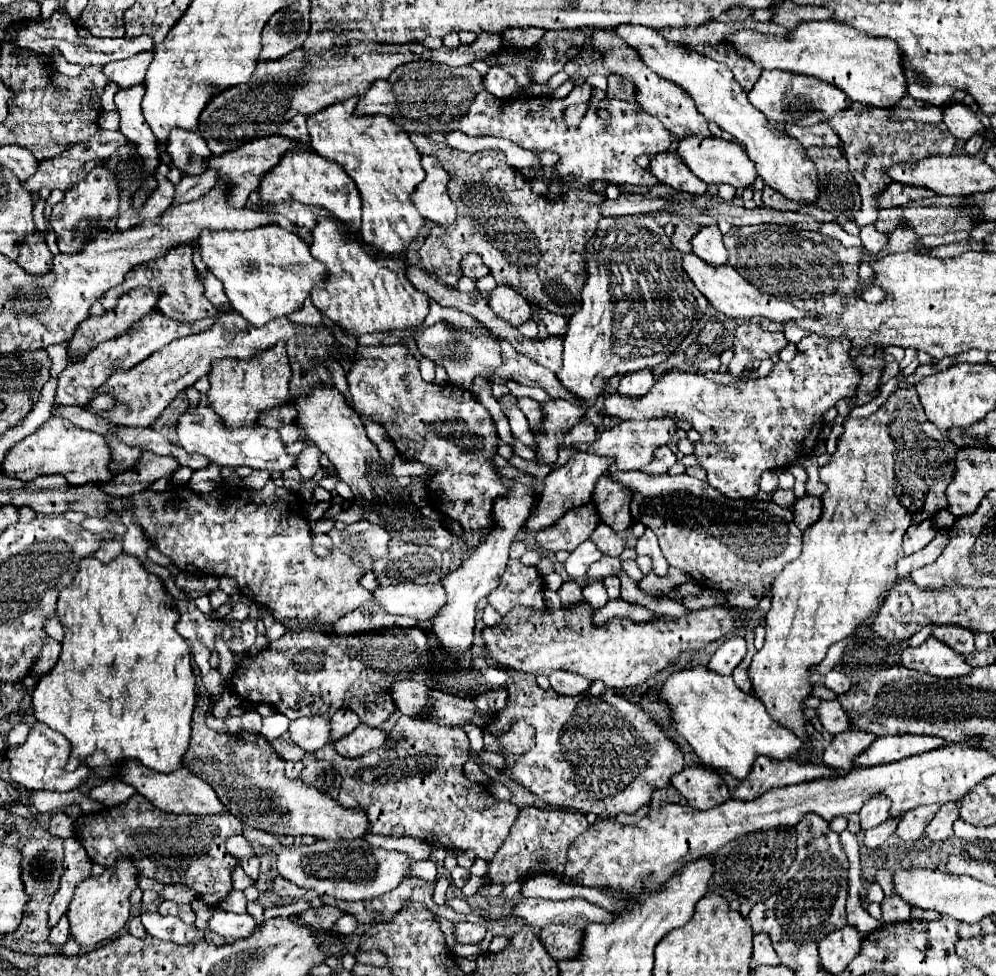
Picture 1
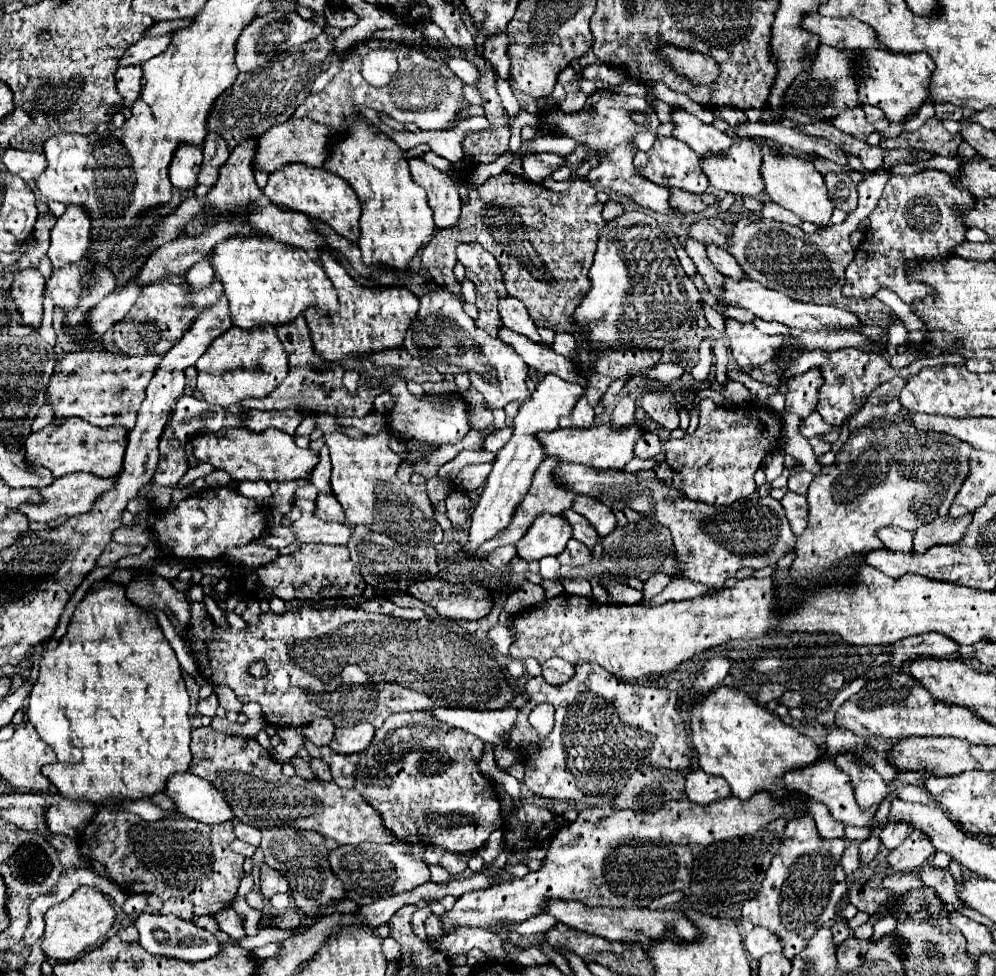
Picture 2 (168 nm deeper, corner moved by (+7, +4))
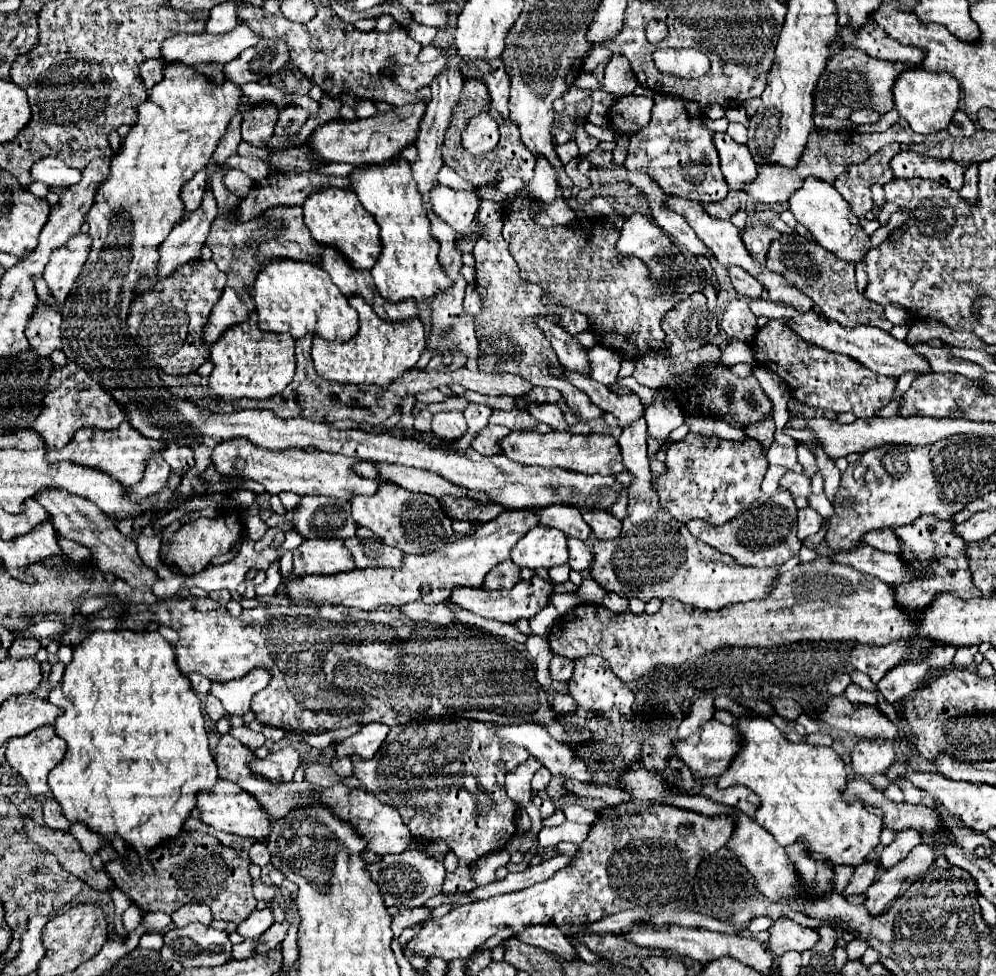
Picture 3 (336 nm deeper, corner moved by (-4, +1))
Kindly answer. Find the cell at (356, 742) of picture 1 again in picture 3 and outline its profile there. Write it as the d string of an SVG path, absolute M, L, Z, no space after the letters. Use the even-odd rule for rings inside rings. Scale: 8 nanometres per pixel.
M368 723L364 727L360 727L360 731L348 739L344 739L342 743L338 743L334 747L338 757L348 757L348 755L360 755L364 759L374 757L374 753L380 749L380 745L384 743L388 735L388 727L382 723Z

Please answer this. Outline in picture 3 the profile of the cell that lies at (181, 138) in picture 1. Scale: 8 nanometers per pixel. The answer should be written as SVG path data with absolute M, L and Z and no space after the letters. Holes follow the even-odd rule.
M208 169L198 171L190 181L186 181L186 185L182 187L182 201L186 211L196 211L202 203L202 195L206 193L206 183L208 181Z

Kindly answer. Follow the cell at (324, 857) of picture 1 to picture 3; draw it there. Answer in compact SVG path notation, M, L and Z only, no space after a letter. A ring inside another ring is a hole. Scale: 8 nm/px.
M406 849L398 855L382 855L382 859L376 863L370 863L366 871L374 879L374 883L380 887L382 899L392 915L396 915L402 909L422 907L428 897L442 893L442 881L446 875L442 861L428 857L426 853L416 849Z

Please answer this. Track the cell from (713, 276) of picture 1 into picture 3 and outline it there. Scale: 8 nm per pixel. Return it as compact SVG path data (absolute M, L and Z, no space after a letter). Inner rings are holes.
M762 297L750 299L750 311L758 317L764 315L768 319L788 319L790 327L794 327L794 331L802 339L806 339L808 343L820 345L820 347L834 351L834 353L848 355L848 357L856 359L860 365L878 373L878 375L898 379L902 373L908 373L908 371L930 373L930 365L922 355L918 355L908 343L894 339L890 333L886 333L878 327L872 327L872 325L858 325L858 327L852 327L852 329L840 327L840 323L834 321L834 319L826 319L826 317L818 319L818 315L814 315L814 311L806 311L806 315L798 315L798 311L794 311L794 307L786 307L786 303L774 303L774 301L762 299Z

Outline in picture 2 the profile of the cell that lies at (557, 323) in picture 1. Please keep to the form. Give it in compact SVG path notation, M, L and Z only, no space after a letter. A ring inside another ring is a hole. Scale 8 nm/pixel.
M557 332L557 338L553 342L553 350L561 356L571 356L575 352L575 338L569 336L569 334L563 334L563 332L559 334Z

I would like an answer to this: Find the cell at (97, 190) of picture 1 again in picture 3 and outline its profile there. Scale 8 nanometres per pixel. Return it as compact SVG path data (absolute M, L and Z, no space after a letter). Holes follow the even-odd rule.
M82 231L70 237L64 247L52 253L44 269L44 281L48 283L50 293L58 299L60 305L66 301L78 275L82 273L82 265L86 263L88 253L90 253L90 235Z

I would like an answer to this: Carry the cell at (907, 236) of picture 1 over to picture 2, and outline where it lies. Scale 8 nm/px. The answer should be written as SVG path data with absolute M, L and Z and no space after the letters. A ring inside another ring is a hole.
M927 168L913 176L891 176L879 198L879 204L869 214L869 238L857 248L853 262L847 266L843 296L871 298L887 288L905 304L913 304L935 290L919 280L907 278L907 268L923 260L947 260L955 256L955 248L965 240L967 224L963 224L965 208L973 208L975 196L953 184L953 178L941 170Z

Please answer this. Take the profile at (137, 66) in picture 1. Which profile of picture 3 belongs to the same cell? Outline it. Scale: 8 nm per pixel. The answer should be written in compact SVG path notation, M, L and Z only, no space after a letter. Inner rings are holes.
M238 25L236 29L212 35L174 35L162 43L162 59L166 63L170 61L182 61L186 65L198 65L198 63L222 63L236 59L244 49L254 47L260 41L258 35L254 35L246 25Z

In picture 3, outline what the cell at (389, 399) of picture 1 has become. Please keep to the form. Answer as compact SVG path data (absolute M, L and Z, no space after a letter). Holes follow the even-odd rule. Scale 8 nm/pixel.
M436 413L432 419L432 431L442 439L458 439L466 431L466 419L462 413Z

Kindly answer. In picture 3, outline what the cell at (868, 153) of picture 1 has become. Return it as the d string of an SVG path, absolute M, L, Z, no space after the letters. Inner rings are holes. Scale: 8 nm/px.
M782 233L778 239L772 241L768 249L766 267L770 267L770 271L782 271L788 283L794 283L798 291L810 295L810 299L814 299L816 307L820 307L826 317L836 319L844 327L868 323L890 331L890 321L884 317L884 307L870 303L868 299L858 295L854 279L856 263L842 263L842 259L834 259L834 255L830 255L830 251L826 251L824 247L818 247L814 239L804 239L798 233Z

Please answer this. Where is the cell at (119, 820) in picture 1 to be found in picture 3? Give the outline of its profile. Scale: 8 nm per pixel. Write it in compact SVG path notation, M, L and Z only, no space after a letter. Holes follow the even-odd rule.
M184 831L178 835L178 839L162 843L162 847L150 855L150 863L154 863L154 875L142 873L138 867L138 855L134 855L134 849L126 845L124 855L118 855L104 865L114 885L144 911L164 911L172 915L186 903L206 903L212 909L214 919L240 923L256 909L256 899L252 895L252 877L248 873L248 853L222 845L214 835L198 831L198 839L194 839ZM126 865L130 865L134 873L128 873Z

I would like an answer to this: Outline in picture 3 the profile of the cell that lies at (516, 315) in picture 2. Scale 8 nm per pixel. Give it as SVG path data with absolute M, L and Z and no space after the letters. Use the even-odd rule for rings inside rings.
M534 319L534 323L538 323L538 331L542 331L542 335L546 335L546 339L550 341L552 349L556 351L560 363L566 369L578 371L578 373L588 373L588 357L586 357L586 349L582 349L572 335L566 335L566 331L562 331L562 327L554 325L554 323L544 323L544 319Z

